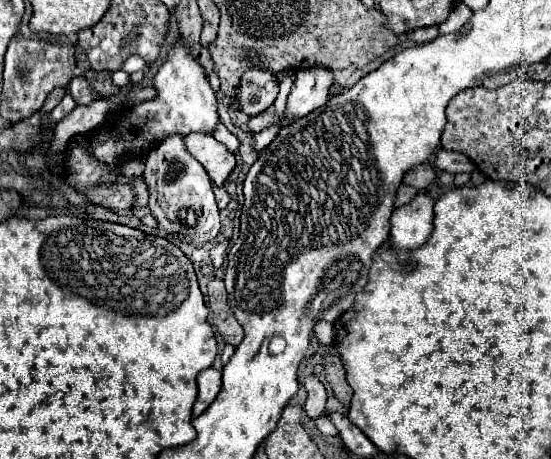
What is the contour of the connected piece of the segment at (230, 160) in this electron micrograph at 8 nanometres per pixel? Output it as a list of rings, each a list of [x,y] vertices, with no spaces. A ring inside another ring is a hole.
[[[189,133],[183,137],[187,151],[205,167],[213,185],[223,185],[235,167],[235,155],[209,133]]]

